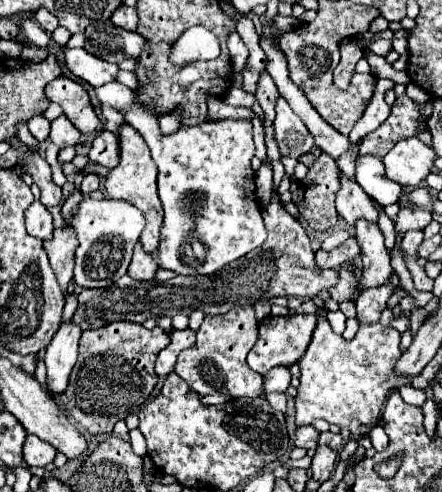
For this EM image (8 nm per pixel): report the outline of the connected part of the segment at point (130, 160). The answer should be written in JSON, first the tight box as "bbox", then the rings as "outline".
{"bbox":[106,124,162,254],"outline":[[[124,124],[118,132],[120,136],[120,164],[106,176],[106,192],[110,198],[122,198],[130,204],[134,204],[136,208],[142,210],[144,218],[146,218],[146,228],[140,236],[140,244],[142,248],[152,254],[158,250],[160,244],[160,230],[162,230],[162,202],[158,198],[158,188],[156,188],[156,164],[150,156],[150,150],[146,146],[146,142],[142,140],[142,134],[134,132],[134,128],[130,128],[130,124]]]}

